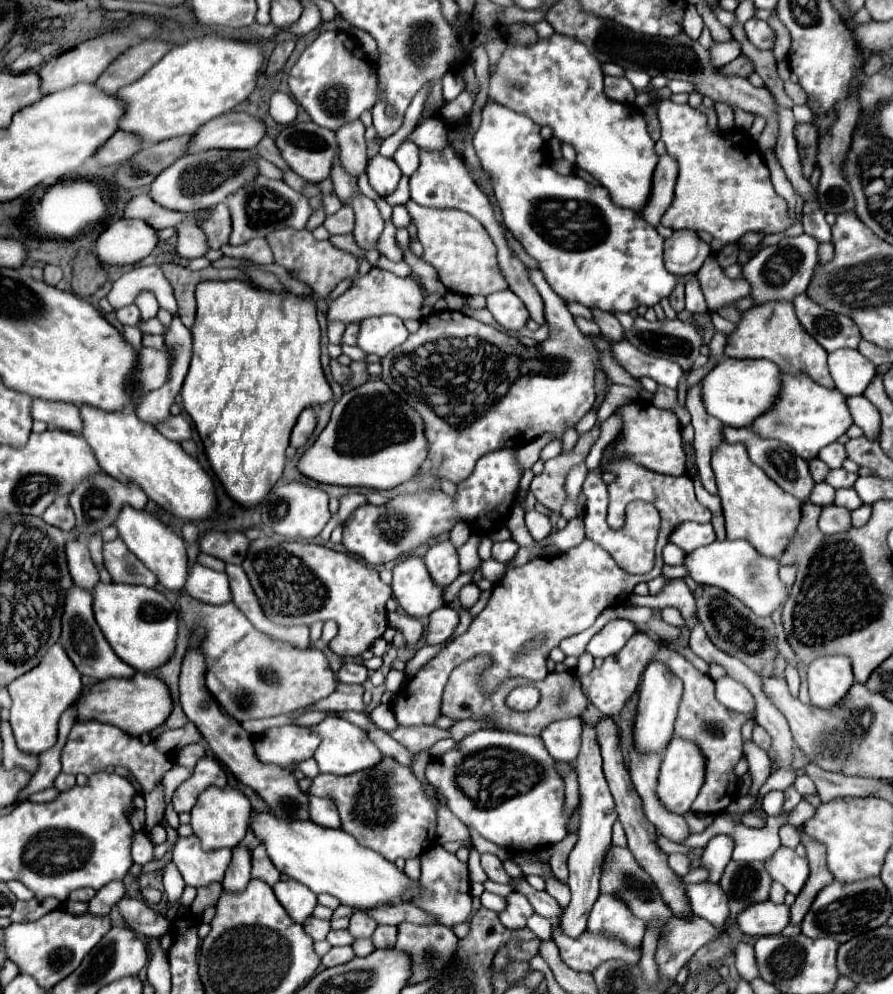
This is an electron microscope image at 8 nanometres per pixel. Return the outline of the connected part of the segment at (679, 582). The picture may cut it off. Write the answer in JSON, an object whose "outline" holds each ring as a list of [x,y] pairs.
{"outline":[[[683,578],[667,580],[657,596],[653,596],[653,594],[647,594],[647,596],[633,594],[629,602],[637,604],[637,606],[649,606],[649,608],[655,608],[655,606],[675,606],[683,614],[687,626],[695,624],[695,600],[693,600],[693,594],[687,588]]]}

